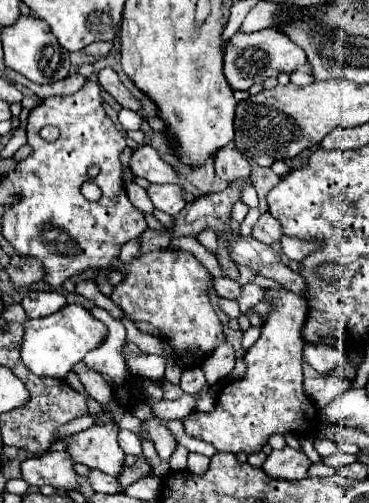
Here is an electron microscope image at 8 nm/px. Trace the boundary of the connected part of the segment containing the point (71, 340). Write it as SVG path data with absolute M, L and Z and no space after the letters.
M68 303L64 309L42 319L28 319L24 323L24 343L22 343L22 361L38 377L58 377L64 379L74 363L82 361L84 355L92 349L98 349L108 329L100 323L86 307L80 303Z

